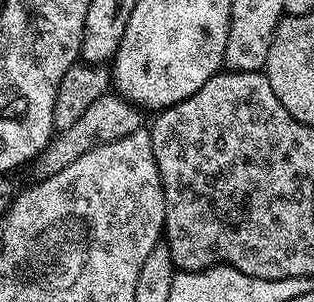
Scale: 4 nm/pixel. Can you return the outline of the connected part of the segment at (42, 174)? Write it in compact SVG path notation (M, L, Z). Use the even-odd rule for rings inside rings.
M116 93L104 95L99 101L95 101L95 105L91 105L91 109L87 109L87 113L83 113L79 121L75 121L71 129L54 134L48 146L33 160L31 170L41 179L49 179L55 173L63 173L63 169L79 161L83 153L91 153L91 149L99 149L99 145L119 141L142 130L141 115L143 115L142 108L130 105L120 95Z

